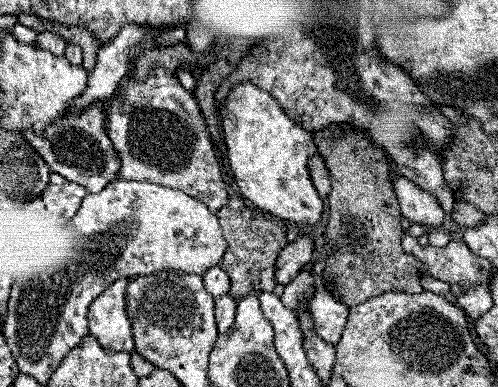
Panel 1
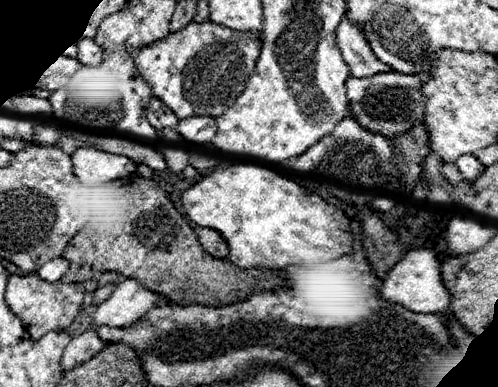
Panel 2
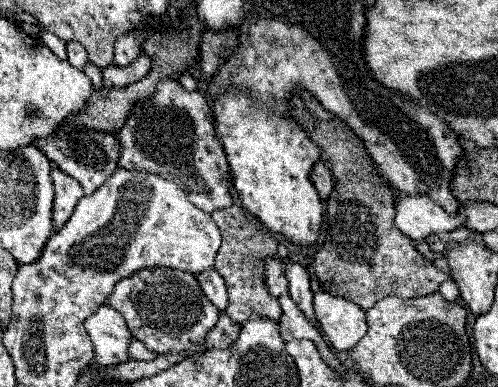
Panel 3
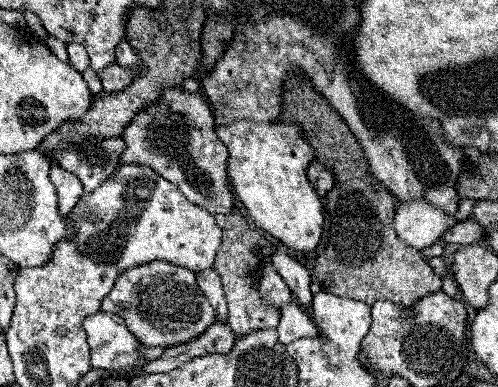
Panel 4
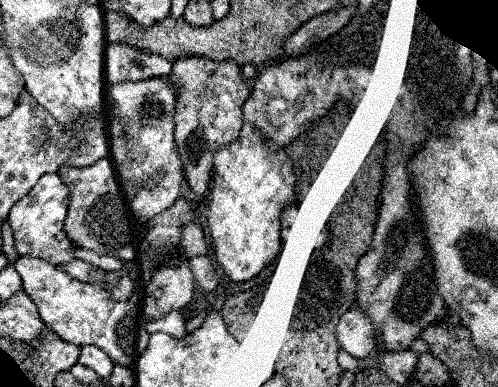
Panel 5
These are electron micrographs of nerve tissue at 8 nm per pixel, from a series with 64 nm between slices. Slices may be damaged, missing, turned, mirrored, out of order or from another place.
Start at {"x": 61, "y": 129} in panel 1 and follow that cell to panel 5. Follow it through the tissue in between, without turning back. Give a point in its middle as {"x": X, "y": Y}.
{"x": 124, "y": 63}

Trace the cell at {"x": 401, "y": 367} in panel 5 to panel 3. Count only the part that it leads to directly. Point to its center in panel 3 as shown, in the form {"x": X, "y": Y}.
{"x": 459, "y": 235}

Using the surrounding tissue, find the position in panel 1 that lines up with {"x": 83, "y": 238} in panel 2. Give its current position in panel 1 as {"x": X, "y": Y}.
{"x": 401, "y": 284}

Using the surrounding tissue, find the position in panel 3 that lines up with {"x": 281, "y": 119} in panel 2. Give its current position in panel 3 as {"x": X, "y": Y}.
{"x": 162, "y": 221}

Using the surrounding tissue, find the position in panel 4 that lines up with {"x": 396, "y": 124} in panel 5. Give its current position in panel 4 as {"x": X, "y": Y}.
{"x": 305, "y": 45}

